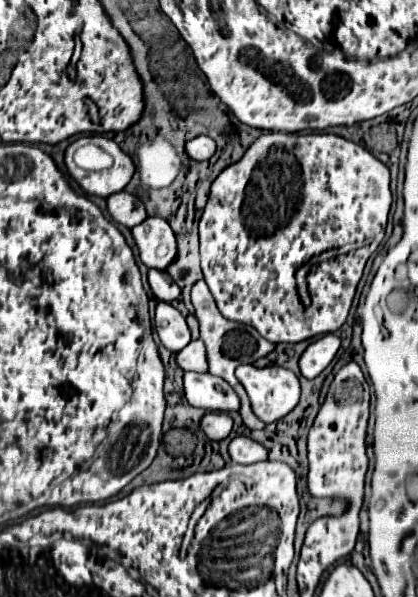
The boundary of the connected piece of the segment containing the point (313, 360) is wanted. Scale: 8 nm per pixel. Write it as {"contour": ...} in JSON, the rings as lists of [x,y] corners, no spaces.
{"contour":[[[323,335],[313,341],[299,359],[299,369],[305,379],[315,379],[335,357],[341,341],[335,335]]]}

